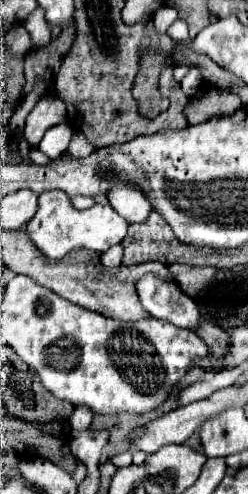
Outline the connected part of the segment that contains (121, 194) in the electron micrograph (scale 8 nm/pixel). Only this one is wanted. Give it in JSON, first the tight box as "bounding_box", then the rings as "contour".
{"bounding_box":[108,186,152,224],"contour":[[[114,186],[108,194],[108,200],[110,200],[110,206],[128,224],[144,222],[148,218],[148,214],[152,212],[148,198],[144,198],[144,194],[140,190],[136,190],[134,186]]]}

